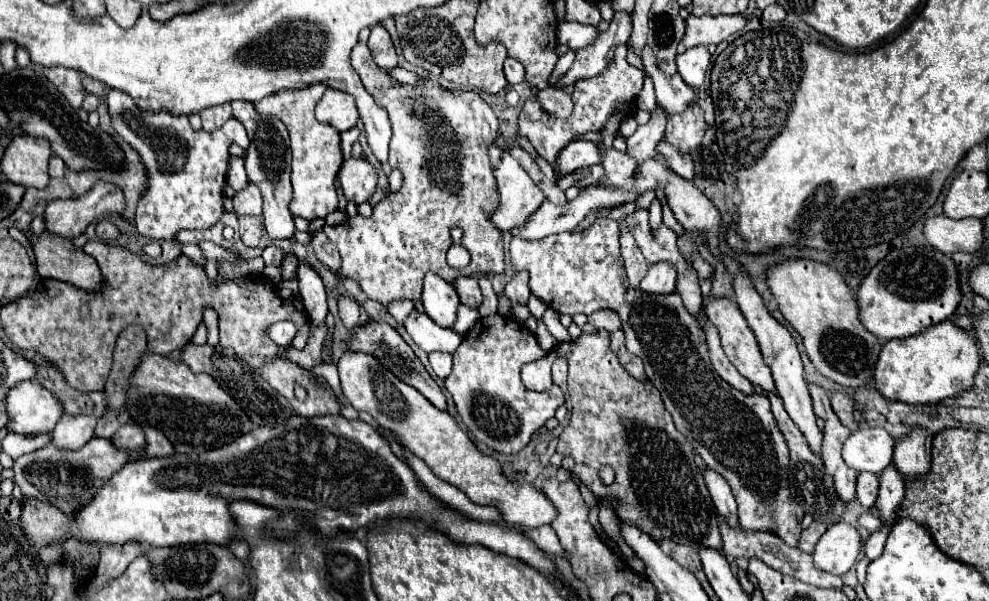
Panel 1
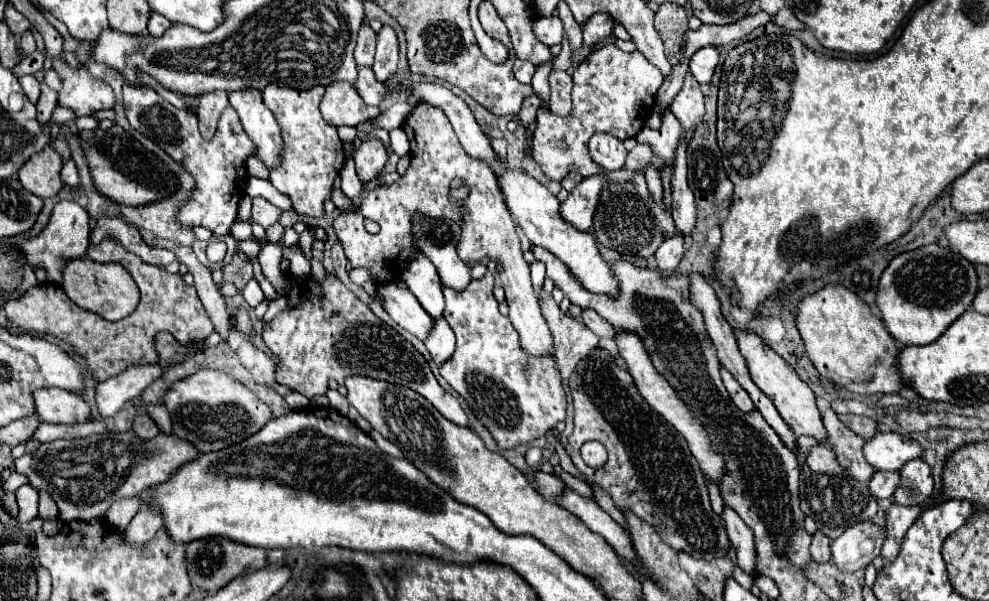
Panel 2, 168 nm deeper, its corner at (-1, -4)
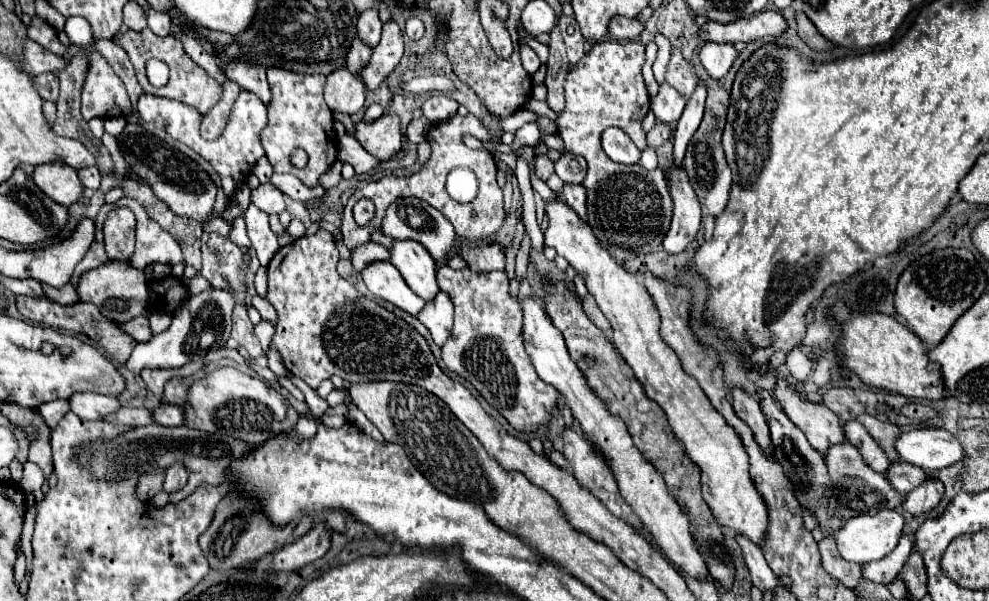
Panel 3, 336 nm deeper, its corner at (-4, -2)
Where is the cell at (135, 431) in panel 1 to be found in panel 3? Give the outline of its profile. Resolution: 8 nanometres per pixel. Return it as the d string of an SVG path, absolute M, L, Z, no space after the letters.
M162 403L158 409L154 409L154 421L164 427L180 427L184 425L184 409L180 405Z

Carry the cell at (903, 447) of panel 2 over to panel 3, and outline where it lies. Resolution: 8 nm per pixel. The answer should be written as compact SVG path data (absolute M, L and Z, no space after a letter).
M916 429L902 433L896 443L902 461L916 463L926 471L940 471L964 459L964 447L946 429Z

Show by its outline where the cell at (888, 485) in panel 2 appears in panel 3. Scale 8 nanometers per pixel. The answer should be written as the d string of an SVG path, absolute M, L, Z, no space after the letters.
M892 463L886 471L886 477L890 479L892 487L896 487L896 491L900 491L902 495L910 493L914 487L928 479L926 471L912 463Z

